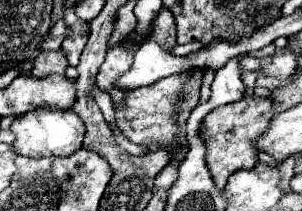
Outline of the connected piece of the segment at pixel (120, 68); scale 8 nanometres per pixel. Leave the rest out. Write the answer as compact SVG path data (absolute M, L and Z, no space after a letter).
M118 43L114 49L110 49L106 53L106 61L100 67L100 73L96 77L96 85L102 91L108 91L112 95L114 103L122 103L126 93L122 93L122 89L114 89L112 81L116 81L122 73L126 73L126 69L130 69L132 65L132 53L126 51L122 47L122 43Z

